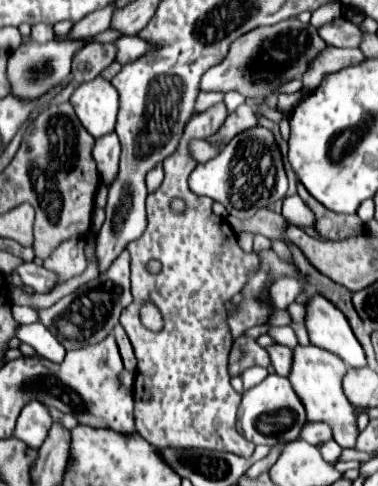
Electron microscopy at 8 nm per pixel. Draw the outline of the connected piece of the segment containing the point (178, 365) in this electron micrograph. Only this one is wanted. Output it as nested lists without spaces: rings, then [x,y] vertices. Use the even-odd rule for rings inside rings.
[[[218,103],[212,109],[194,115],[186,123],[176,151],[164,159],[164,181],[154,193],[148,193],[146,197],[148,227],[140,239],[128,243],[126,247],[130,253],[134,301],[124,309],[120,323],[126,329],[138,359],[134,381],[134,417],[138,433],[156,447],[202,447],[252,457],[254,445],[236,431],[236,409],[242,397],[232,389],[230,375],[226,371],[228,351],[234,339],[228,335],[224,301],[230,301],[244,287],[248,271],[256,267],[256,253],[244,253],[238,247],[232,227],[212,211],[214,201],[210,197],[194,195],[188,189],[188,177],[198,165],[196,159],[190,155],[190,141],[212,137],[222,127],[226,117],[228,111],[224,103]],[[172,197],[182,197],[186,201],[188,209],[184,215],[176,215],[170,211]],[[150,259],[158,259],[162,263],[162,271],[158,275],[146,271],[146,263]],[[146,303],[156,305],[162,313],[164,327],[158,333],[144,327],[140,321],[140,307],[144,307]]]

